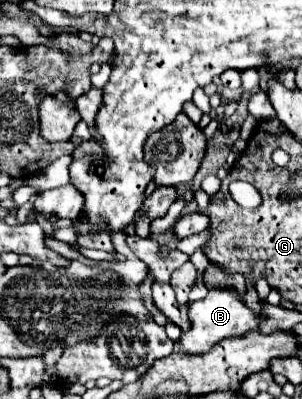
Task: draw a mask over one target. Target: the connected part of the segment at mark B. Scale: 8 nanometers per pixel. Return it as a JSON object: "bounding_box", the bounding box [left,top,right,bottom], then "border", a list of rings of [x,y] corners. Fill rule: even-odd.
{"bounding_box":[177,289,257,355],"border":[[[211,289],[205,299],[189,305],[189,321],[191,321],[191,329],[179,337],[177,347],[181,353],[201,355],[227,337],[245,335],[253,331],[257,319],[255,313],[247,311],[247,305],[243,305],[243,301],[237,295],[233,295],[229,289]]]}

